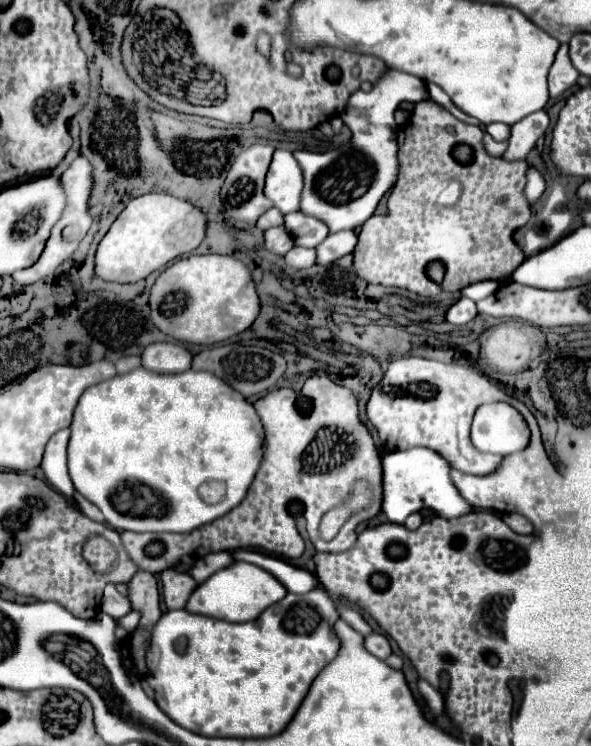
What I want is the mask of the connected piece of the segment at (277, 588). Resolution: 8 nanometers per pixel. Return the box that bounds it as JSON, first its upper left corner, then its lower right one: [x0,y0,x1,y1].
[187,562,287,622]

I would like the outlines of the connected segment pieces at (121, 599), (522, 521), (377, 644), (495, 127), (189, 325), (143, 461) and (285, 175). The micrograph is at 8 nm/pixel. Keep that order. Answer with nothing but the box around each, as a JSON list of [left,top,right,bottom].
[[101,584,131,614],[502,513,533,534],[365,632,393,660],[485,124,509,142],[149,254,259,344],[69,368,263,532],[263,150,303,214]]

